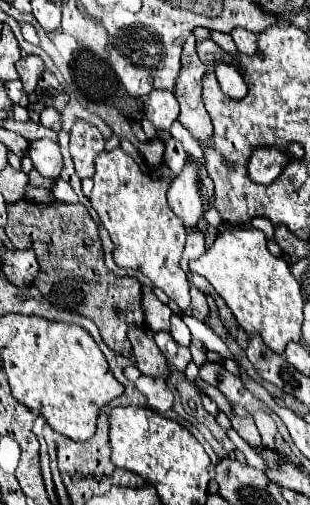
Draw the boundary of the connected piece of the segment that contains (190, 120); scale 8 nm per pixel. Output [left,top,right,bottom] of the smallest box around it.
[175,33,213,145]

